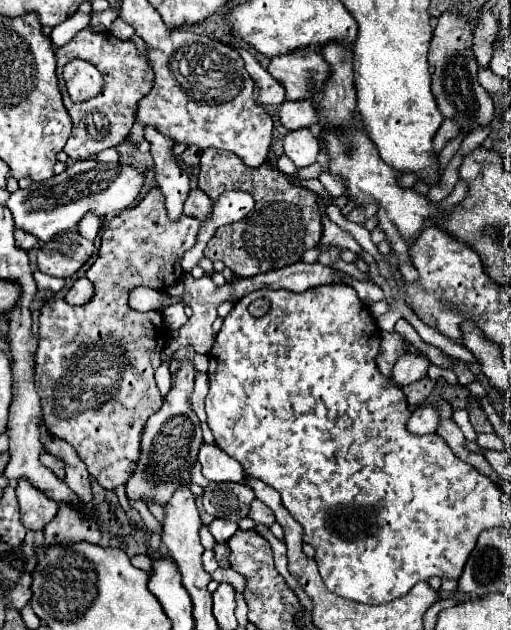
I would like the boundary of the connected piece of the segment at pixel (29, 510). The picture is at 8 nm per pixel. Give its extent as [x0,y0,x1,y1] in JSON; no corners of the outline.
[16,478,58,530]

